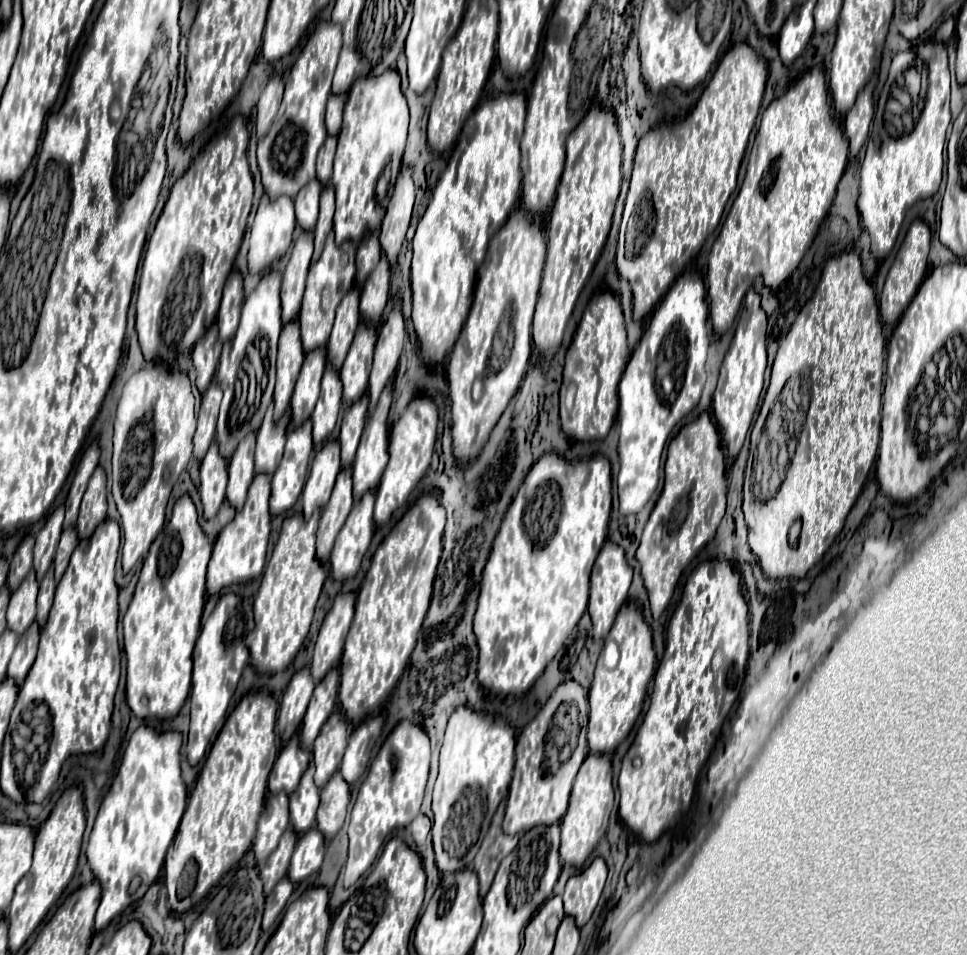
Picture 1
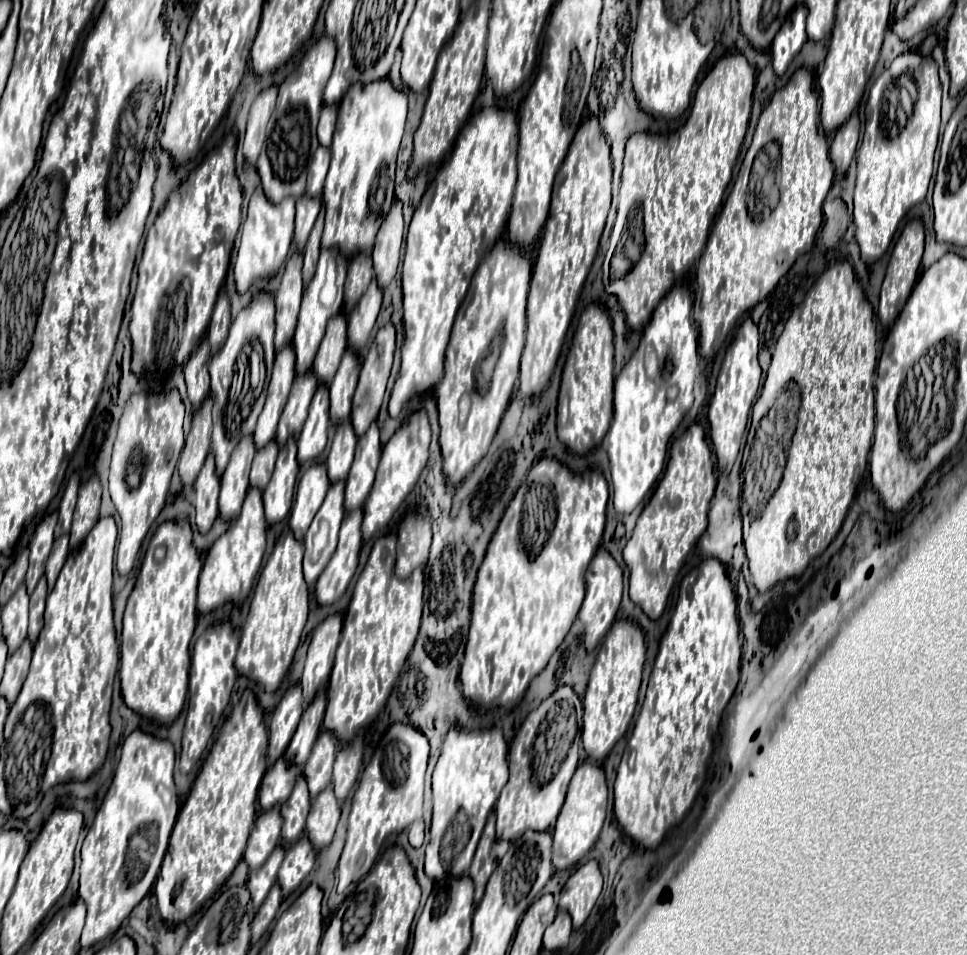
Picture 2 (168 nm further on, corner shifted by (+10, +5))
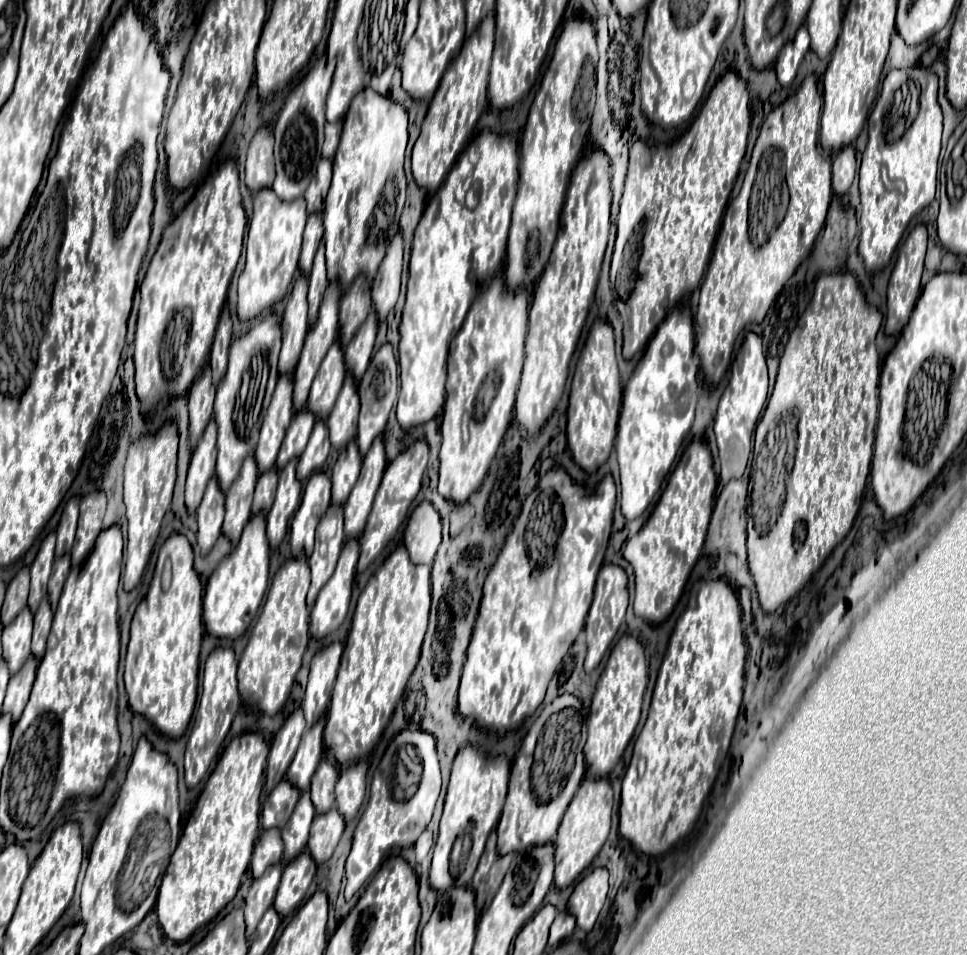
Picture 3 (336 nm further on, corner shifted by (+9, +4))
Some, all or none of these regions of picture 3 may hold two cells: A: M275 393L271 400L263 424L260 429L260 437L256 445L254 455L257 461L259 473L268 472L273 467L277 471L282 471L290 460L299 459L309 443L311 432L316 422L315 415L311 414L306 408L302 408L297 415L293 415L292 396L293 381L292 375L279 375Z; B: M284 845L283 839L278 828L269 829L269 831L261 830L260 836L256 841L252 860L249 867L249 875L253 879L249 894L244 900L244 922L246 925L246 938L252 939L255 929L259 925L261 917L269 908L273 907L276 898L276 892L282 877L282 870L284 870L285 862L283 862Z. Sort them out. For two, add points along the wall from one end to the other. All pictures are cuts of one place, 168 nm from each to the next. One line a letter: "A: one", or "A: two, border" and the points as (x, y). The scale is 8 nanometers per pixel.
A: two, border (293, 415), (276, 455), (276, 466)
B: two, border (282, 862), (274, 863), (260, 876), (253, 879)

